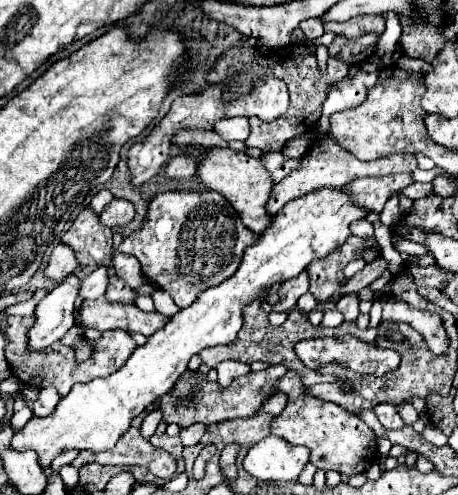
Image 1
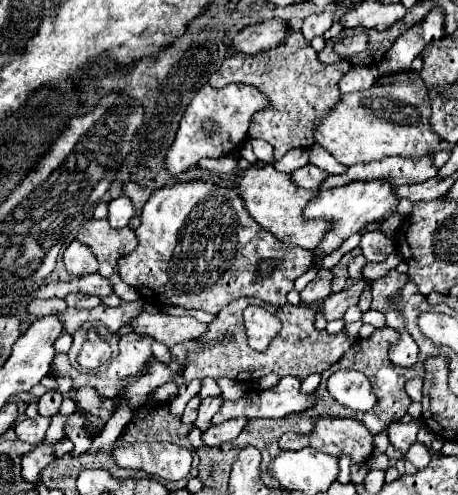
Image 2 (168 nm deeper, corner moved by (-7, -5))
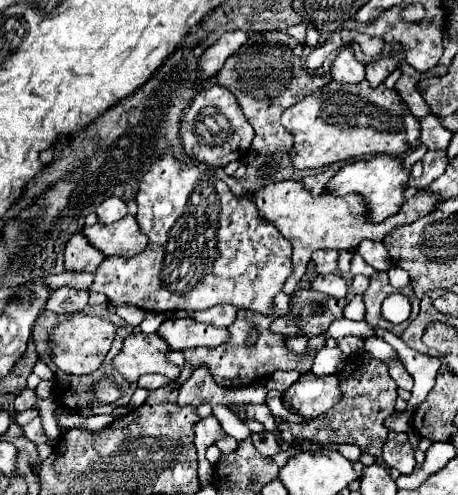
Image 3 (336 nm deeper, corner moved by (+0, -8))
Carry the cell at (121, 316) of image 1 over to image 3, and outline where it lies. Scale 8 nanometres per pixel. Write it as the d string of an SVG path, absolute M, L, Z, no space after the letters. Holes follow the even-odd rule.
M171 318L161 324L157 334L169 344L171 350L185 350L185 348L217 348L229 340L227 328L217 328L211 324L195 322L195 320L181 320Z

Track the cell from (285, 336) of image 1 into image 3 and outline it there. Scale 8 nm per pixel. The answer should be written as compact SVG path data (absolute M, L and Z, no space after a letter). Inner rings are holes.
M279 292L275 296L275 302L273 302L273 314L261 314L258 312L249 312L249 310L239 310L239 316L237 316L237 322L229 326L229 332L231 332L231 338L229 342L225 342L223 346L219 348L189 348L185 350L185 360L193 364L193 368L201 366L201 364L207 364L213 372L213 378L219 386L223 388L241 388L241 386L247 386L249 382L257 380L257 378L263 378L263 376L269 376L273 374L275 370L301 370L301 372L307 372L313 364L313 358L315 354L311 356L305 356L305 354L293 354L287 346L285 346L285 338L273 334L269 330L271 322L275 320L275 314L287 314L289 312L289 296L285 292ZM255 328L259 332L259 338L249 344L249 330Z

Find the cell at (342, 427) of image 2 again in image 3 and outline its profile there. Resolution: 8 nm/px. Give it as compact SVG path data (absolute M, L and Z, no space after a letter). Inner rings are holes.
M265 432L265 434L251 434L251 440L253 440L253 446L263 454L263 456L273 456L279 452L279 446L275 442L275 436L271 432Z

